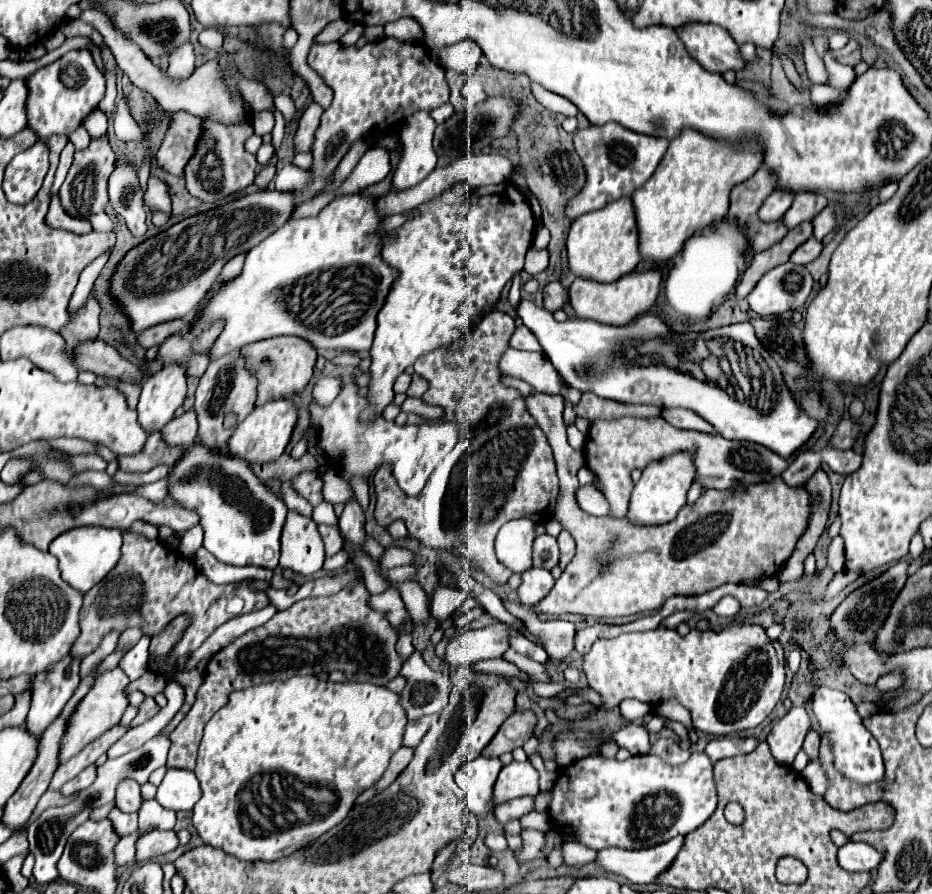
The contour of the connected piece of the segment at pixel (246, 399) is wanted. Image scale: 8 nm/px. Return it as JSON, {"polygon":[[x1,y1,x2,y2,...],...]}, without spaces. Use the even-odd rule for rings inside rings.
{"polygon":[[230,352,210,362,208,370,200,378,194,402,194,412,200,424,198,440,210,448,226,446,236,424,240,424,254,410,254,402,256,402,256,378,244,368,244,358,238,352]]}

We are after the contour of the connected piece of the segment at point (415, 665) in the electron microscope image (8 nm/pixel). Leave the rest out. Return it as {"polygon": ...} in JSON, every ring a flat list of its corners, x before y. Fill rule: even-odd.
{"polygon":[[414,650,408,658,408,670,400,672,408,678,408,686,402,690,402,706,408,720,436,714,446,706,452,688,451,680,441,671,434,671]]}

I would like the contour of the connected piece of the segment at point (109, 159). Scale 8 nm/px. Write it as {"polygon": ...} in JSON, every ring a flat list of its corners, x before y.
{"polygon":[[102,136,102,138,92,138,90,146,82,152,76,152,74,154,74,162,72,162,72,168,60,188,60,200,62,200,62,206,66,208,66,212,70,212,70,216,74,218,82,218,82,220,88,220,90,214,96,214,96,212,104,212,106,204,108,204,108,194,106,194,106,178,114,166,114,150,110,148,108,144,108,138]]}

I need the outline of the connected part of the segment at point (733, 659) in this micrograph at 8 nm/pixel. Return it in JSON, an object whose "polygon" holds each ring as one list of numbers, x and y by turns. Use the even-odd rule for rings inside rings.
{"polygon":[[730,624,724,630,716,632,716,630,706,630,706,632,698,632,698,630,690,630,686,636,680,636,676,630,668,630,668,628,656,628,652,632,632,632,632,634,620,634,616,638,610,640,596,640,592,650,584,656,584,674,588,678,588,684,592,690,596,690,602,698,602,709,604,712,618,706,624,698,636,698,640,702,646,704,660,704,660,702,668,702,668,700,678,700,684,708,690,710,692,714,692,722,696,730,708,732,708,734,734,734,740,730,748,730,748,728,756,728,776,706,776,702,780,700,782,688,784,688,784,670,786,670,786,660,784,660,784,648,778,640,770,640,766,630,760,624]]}

